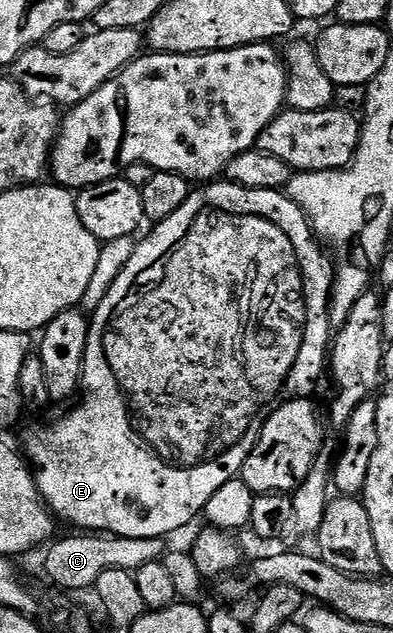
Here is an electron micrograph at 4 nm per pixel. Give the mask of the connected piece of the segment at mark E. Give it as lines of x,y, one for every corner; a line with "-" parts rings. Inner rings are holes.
205,201
205,205
201,205
201,213
197,213
197,217
193,217
193,221
189,221
189,229
185,229
185,233
181,233
181,241
177,241
177,245
173,245
173,249
169,249
169,253
165,253
165,261
133,261
127,259
127,267
123,267
119,279
115,279
115,283
111,283
111,291
107,291
103,303
99,303
99,307
92,310
91,313
89,338
87,339
87,351
85,352
85,366
81,372
81,383
79,386
80,392
82,394
85,392
85,402
82,405
75,406
66,417
59,418
54,425
41,425
38,429
31,430
25,437
23,453
31,466
32,472
35,474
37,490
41,492
41,498
45,500
46,505
60,520
62,517
63,520
70,521
73,525
78,525
81,528
78,530
96,531
98,534
112,535
117,538
168,538
176,529
181,529
184,525
191,524
196,517
200,518
205,505
211,499
211,495
215,495
215,491
219,491
219,487
223,487
223,483
234,480
240,474
247,455
251,455
251,451
257,442
257,436
261,434
261,428
265,426
265,420
284,401
291,401
295,397
308,398
310,396
309,392
316,387
317,380
321,377
321,372
326,372
327,354
331,348
329,299
332,287
333,277
331,276
330,254
327,252
326,246
319,240
317,234
309,228
309,221
306,218
303,218
301,221
285,221
285,229
281,229
281,225
277,225
277,221
273,221
273,217
265,217
265,213
233,213
233,209
217,209
217,205
209,205
209,201
-
293,229
301,229
301,237
293,237

